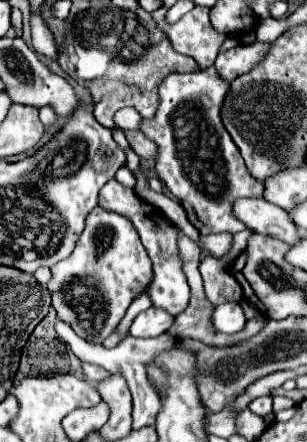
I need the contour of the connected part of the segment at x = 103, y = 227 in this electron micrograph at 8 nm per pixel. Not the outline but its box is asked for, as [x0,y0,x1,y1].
[48,206,152,344]

